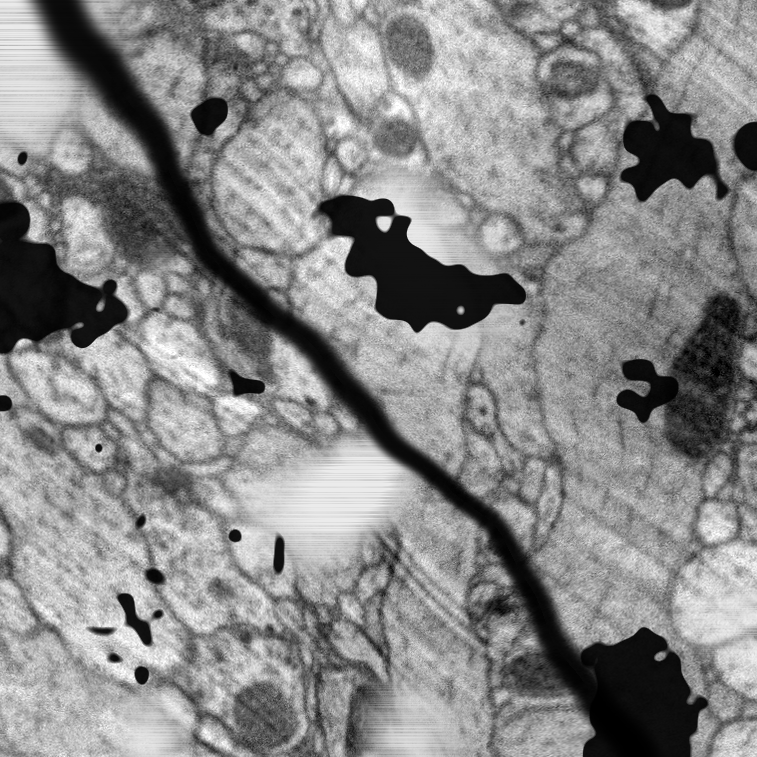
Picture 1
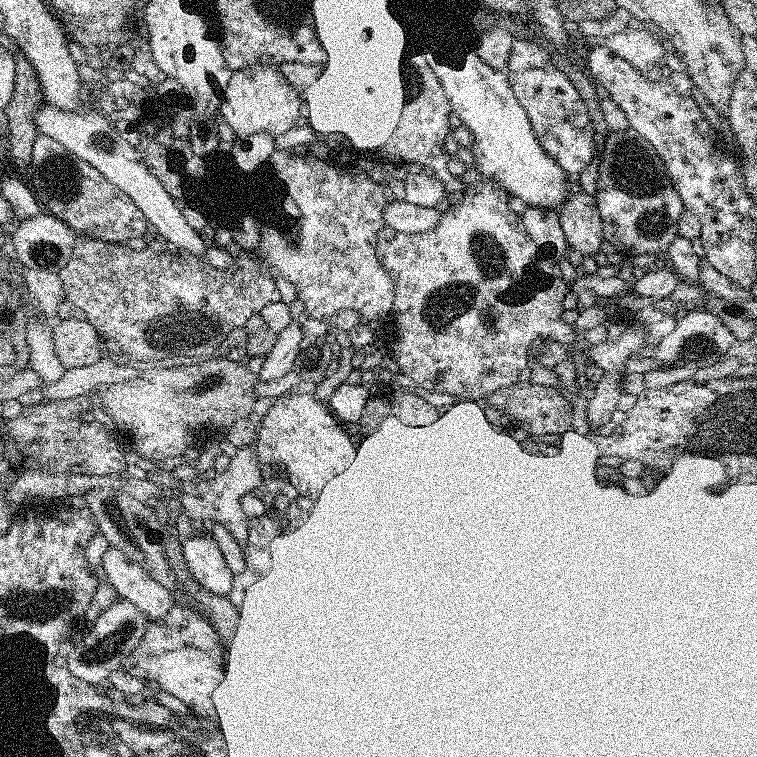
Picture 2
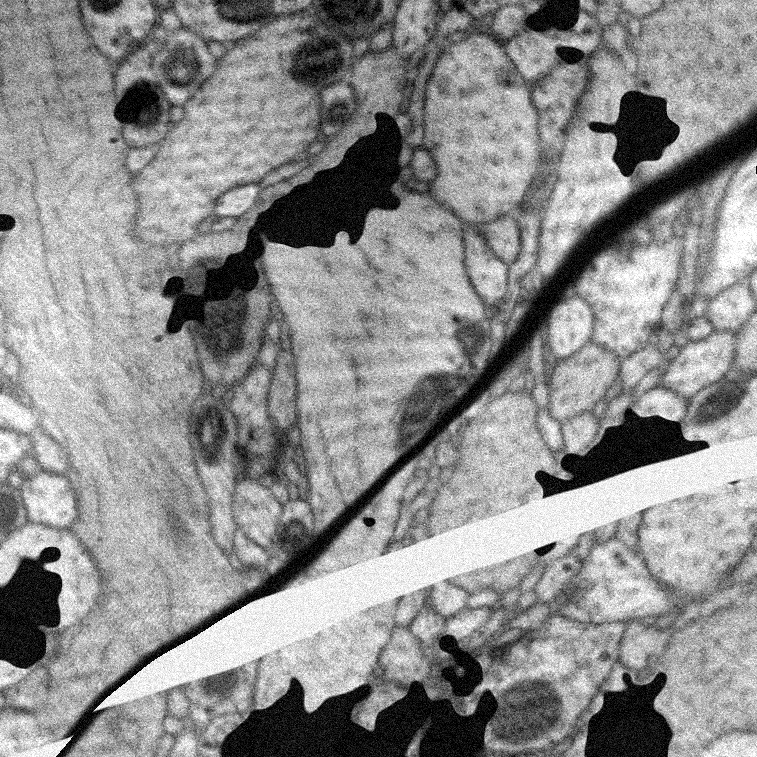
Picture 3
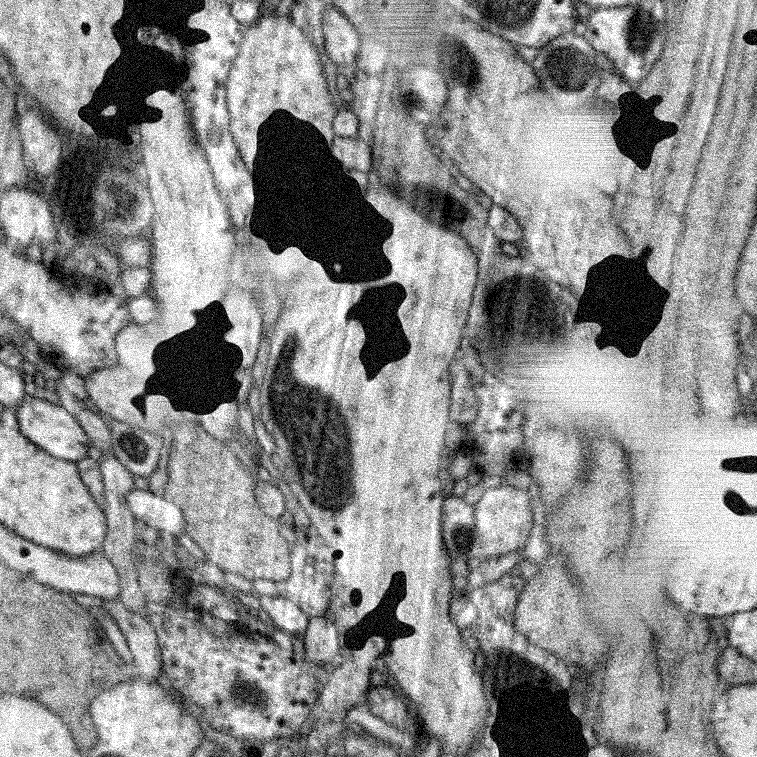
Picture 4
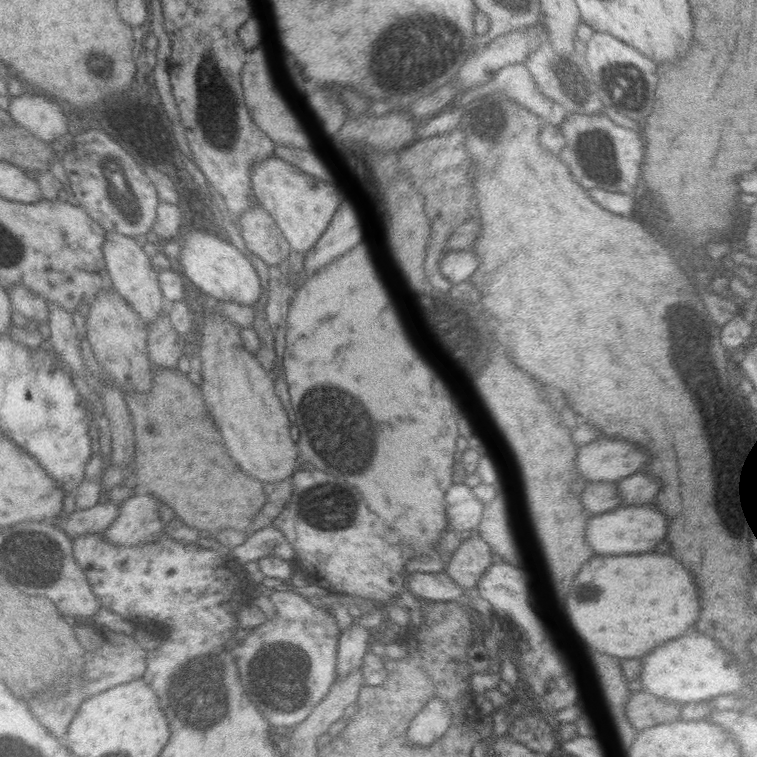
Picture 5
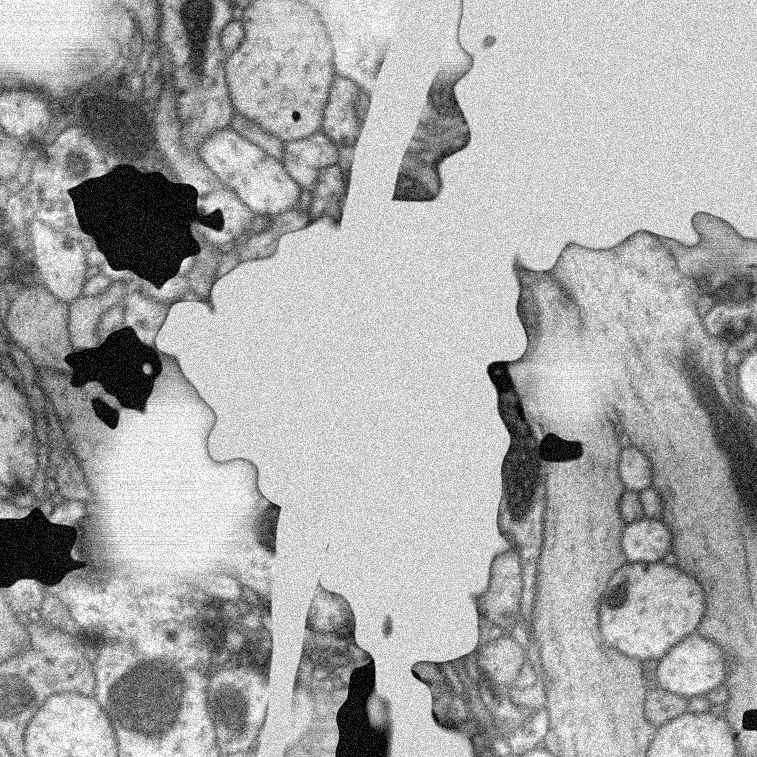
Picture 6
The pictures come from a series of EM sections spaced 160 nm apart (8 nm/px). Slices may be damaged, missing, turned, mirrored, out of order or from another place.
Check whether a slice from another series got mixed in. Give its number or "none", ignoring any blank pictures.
2

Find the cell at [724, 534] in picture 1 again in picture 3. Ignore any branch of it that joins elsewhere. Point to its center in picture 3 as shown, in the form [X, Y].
[48, 498]

